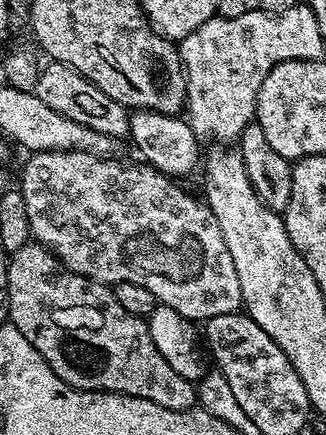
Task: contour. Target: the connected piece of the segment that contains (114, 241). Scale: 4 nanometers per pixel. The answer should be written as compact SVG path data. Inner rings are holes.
M37 150L30 155L31 158L23 166L23 184L21 191L28 212L29 228L34 241L47 247L67 265L73 272L85 276L92 283L105 282L114 284L117 282L128 282L137 284L149 292L153 292L156 303L176 308L186 307L186 302L191 301L191 306L199 310L203 302L211 301L211 314L233 314L242 307L241 284L237 280L237 268L233 268L233 256L229 256L229 248L225 248L225 236L221 236L221 228L217 228L217 220L213 212L207 206L206 201L194 198L186 194L178 181L172 180L161 171L155 170L148 164L141 166L130 166L127 162L118 162L115 156L100 156L90 154L84 150Z

